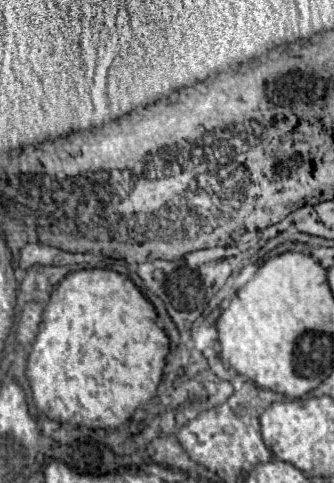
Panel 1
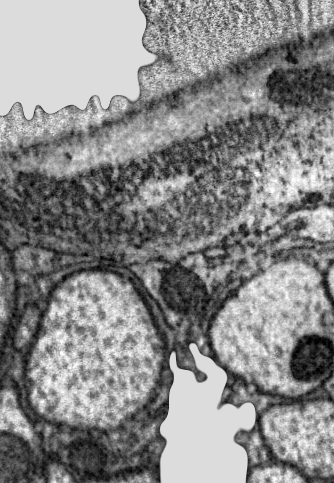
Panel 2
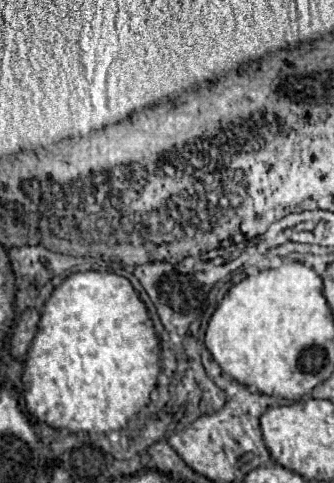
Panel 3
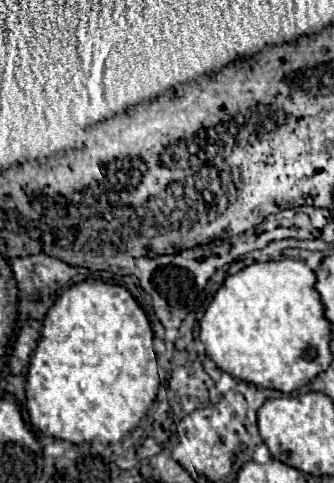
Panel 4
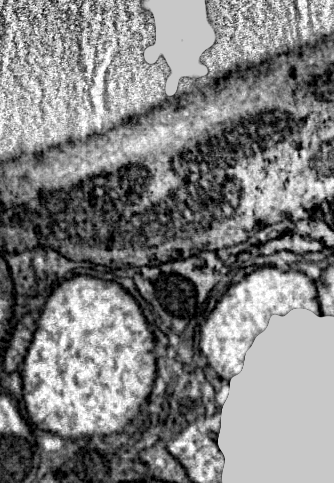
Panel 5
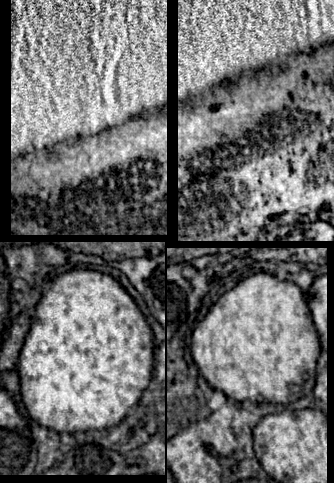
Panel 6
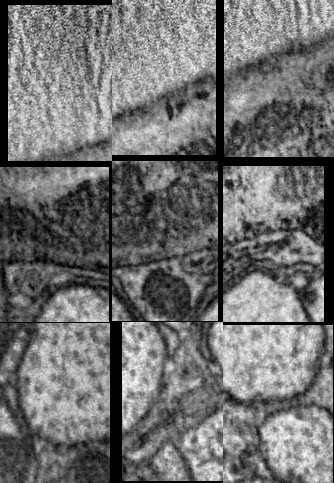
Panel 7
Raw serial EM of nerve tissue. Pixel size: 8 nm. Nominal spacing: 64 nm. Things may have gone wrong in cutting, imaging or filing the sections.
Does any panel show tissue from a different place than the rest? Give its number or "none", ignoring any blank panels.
none

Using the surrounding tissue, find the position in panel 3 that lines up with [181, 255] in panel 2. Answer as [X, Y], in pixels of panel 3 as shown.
[181, 255]

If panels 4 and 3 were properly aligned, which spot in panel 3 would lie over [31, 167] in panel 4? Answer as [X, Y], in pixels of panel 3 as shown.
[28, 159]

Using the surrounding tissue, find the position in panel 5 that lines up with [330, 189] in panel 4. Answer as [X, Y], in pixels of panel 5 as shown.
[333, 197]

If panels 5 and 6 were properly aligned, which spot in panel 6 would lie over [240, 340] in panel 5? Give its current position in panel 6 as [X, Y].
[233, 346]

